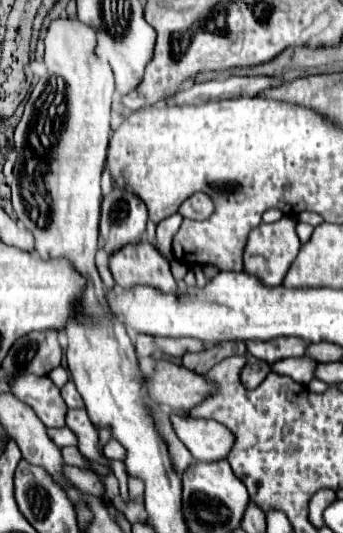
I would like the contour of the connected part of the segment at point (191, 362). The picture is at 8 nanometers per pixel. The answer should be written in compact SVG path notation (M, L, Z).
M207 347L199 353L185 353L183 355L183 367L187 367L189 371L195 371L199 375L207 375L211 371L213 365L217 365L221 359L225 359L229 355L231 349L227 347Z

